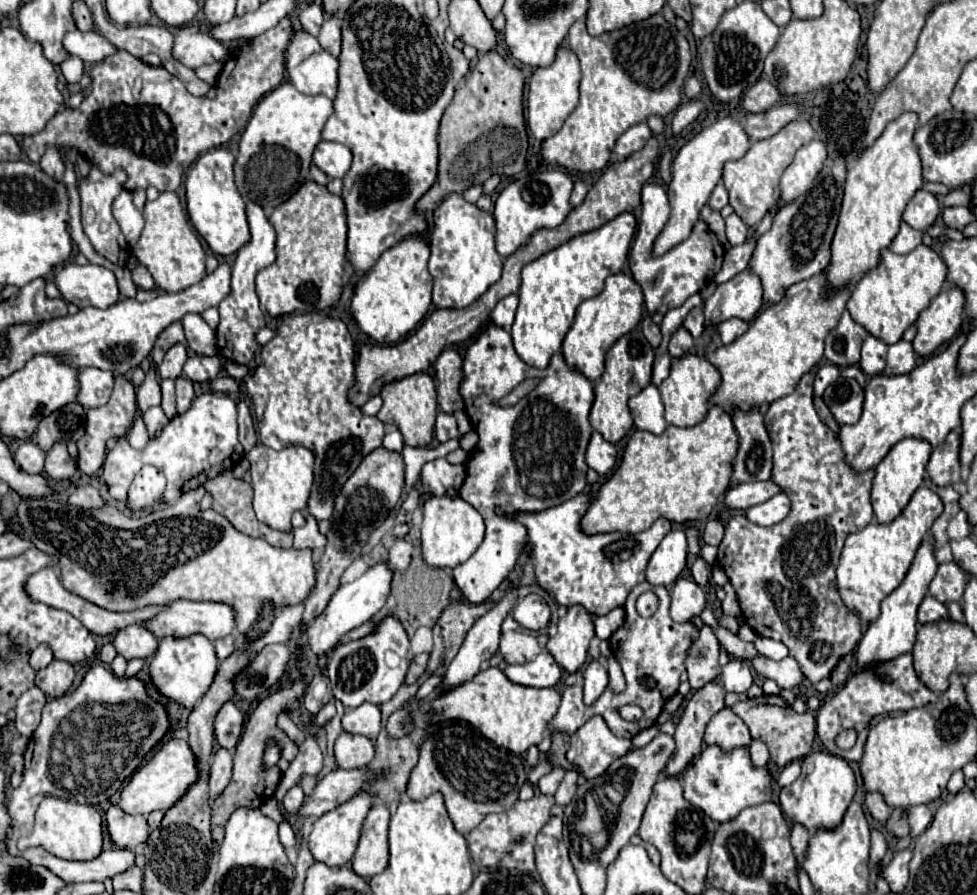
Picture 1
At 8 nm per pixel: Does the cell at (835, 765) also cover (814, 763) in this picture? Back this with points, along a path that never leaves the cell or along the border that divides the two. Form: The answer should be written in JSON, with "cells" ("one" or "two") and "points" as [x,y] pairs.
{"cells":"one","points":[[824,764]]}

